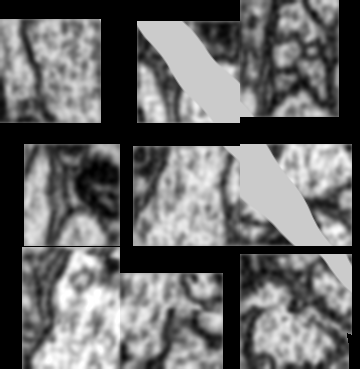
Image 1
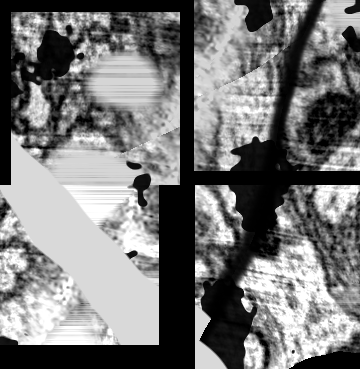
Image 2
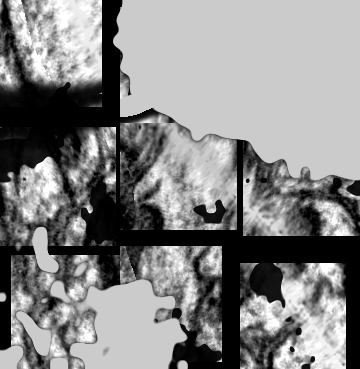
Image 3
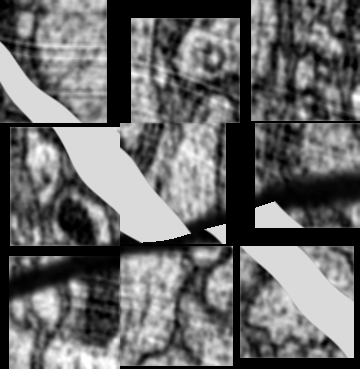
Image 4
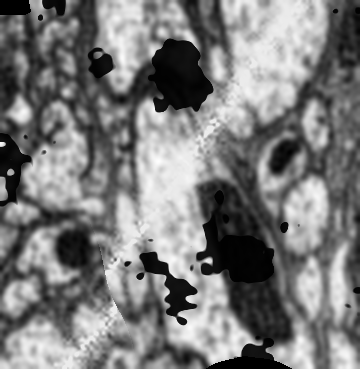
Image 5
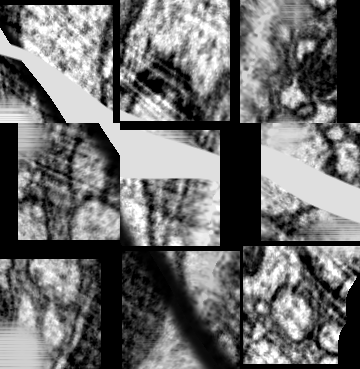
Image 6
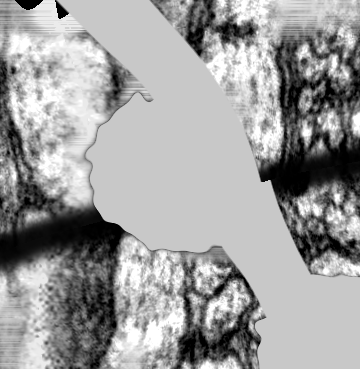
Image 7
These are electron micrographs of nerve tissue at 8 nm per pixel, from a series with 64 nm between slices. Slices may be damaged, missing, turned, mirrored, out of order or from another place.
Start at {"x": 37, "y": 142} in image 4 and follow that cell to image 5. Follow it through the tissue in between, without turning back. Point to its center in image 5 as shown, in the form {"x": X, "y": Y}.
{"x": 316, "y": 127}

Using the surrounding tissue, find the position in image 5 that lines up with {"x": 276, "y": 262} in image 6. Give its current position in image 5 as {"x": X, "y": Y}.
{"x": 43, "y": 254}

